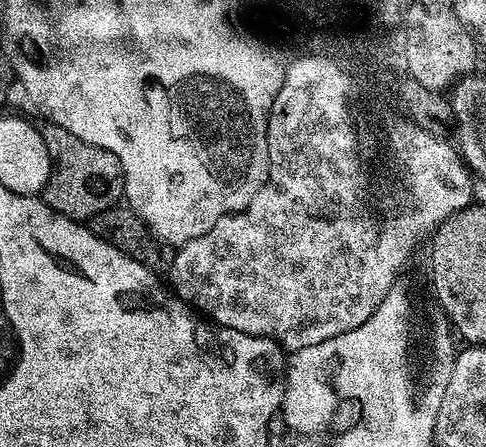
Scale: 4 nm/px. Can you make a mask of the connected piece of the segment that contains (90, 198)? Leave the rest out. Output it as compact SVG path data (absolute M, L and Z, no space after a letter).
M43 123L40 131L51 162L49 184L44 189L44 199L51 210L69 220L89 222L93 216L115 207L123 199L122 167L116 154L92 146L76 138L76 134L68 134L68 130L58 124Z

